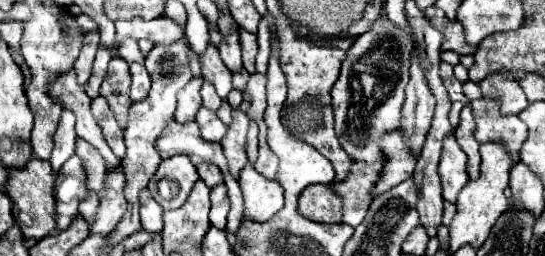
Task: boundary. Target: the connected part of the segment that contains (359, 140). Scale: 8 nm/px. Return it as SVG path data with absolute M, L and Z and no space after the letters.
M380 18L374 22L372 30L358 36L348 50L348 58L342 64L340 76L336 84L332 86L332 108L334 108L334 130L340 140L340 146L352 160L364 162L368 166L376 164L384 158L384 152L380 148L380 140L384 134L394 132L400 128L400 108L404 102L404 88L408 84L408 52L412 50L412 44L408 44L408 36L404 32L396 32L392 24L388 24L388 18Z

